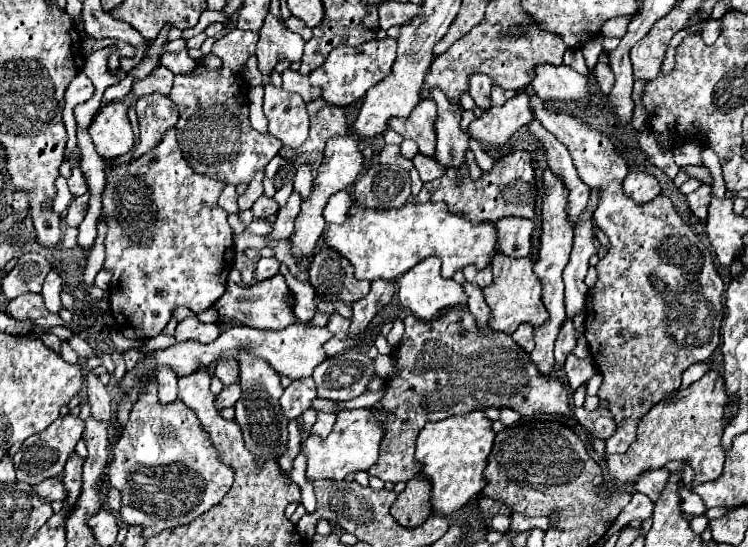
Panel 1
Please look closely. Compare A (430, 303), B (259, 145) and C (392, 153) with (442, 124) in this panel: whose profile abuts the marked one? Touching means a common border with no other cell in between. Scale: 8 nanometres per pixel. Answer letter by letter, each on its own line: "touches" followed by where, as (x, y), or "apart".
A: apart
B: apart
C: apart

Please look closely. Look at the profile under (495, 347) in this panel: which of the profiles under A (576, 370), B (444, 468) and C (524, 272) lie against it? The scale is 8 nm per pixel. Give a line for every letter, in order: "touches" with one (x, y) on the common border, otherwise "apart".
A: touches (566, 384)
B: touches (435, 421)
C: touches (500, 331)

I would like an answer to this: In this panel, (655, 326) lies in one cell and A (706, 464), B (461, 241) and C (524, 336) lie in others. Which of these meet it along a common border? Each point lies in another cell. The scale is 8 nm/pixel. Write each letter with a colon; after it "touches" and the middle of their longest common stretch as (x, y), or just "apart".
A: touches (636, 430)
B: apart
C: apart

